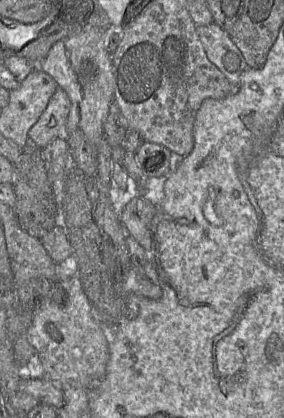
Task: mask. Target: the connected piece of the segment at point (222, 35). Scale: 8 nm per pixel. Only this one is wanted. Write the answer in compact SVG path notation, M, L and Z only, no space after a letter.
M214 22L196 26L196 31L208 59L226 76L231 85L239 86L242 72L250 67L229 33Z

